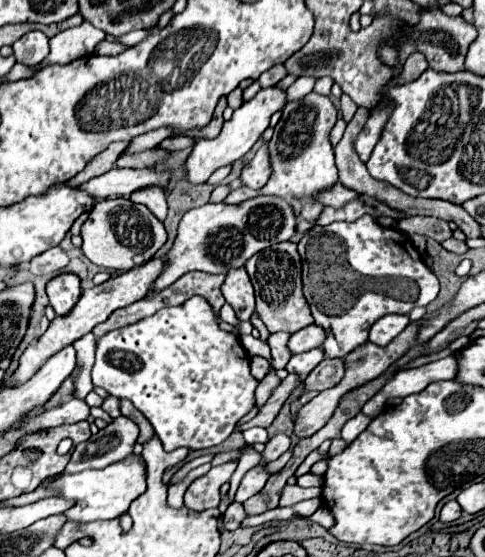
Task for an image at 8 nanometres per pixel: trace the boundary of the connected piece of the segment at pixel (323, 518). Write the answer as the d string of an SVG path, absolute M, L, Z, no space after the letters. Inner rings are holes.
M321 504L319 508L317 508L317 512L315 514L311 514L311 516L307 516L305 520L311 520L311 522L317 522L317 524L321 524L323 528L329 528L331 524L333 524L333 516L331 516L331 512Z

